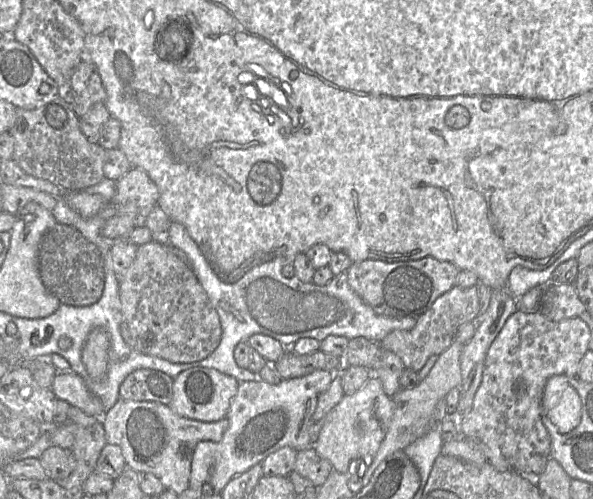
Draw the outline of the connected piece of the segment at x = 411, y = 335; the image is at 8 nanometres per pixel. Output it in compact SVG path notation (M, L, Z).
M454 286L435 300L430 309L417 318L411 330L394 330L380 342L383 349L395 353L401 358L405 368L418 372L431 356L439 356L455 340L458 329L465 323L472 322L480 314L477 287L460 288Z

